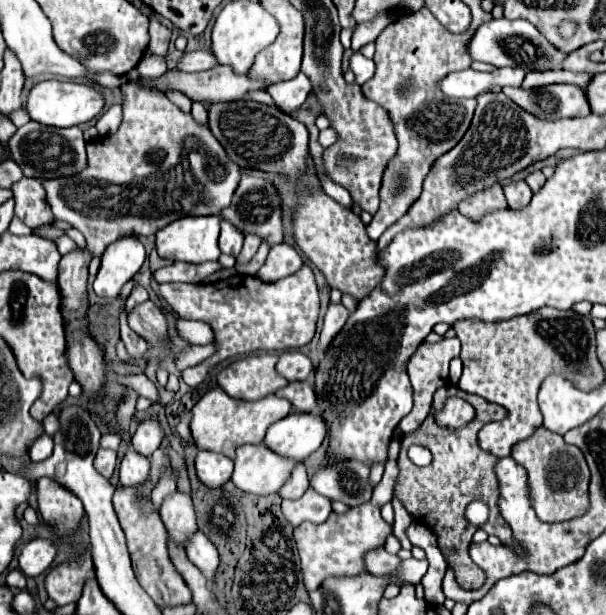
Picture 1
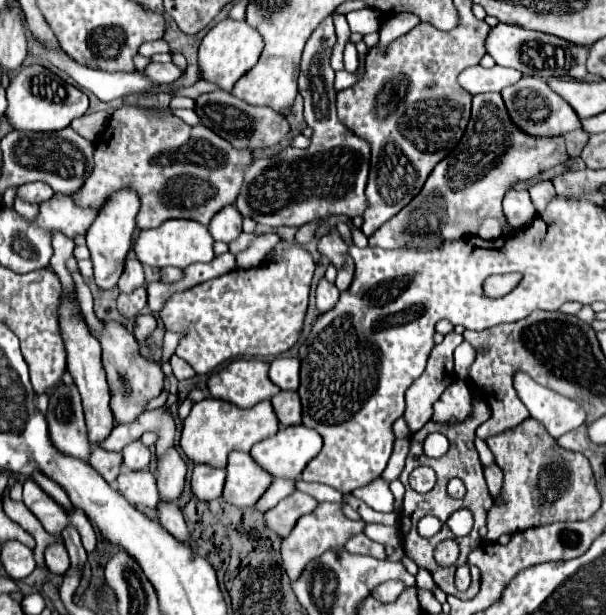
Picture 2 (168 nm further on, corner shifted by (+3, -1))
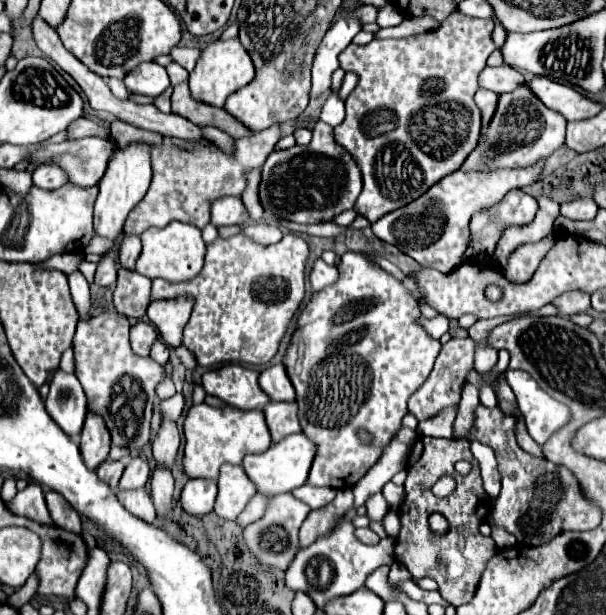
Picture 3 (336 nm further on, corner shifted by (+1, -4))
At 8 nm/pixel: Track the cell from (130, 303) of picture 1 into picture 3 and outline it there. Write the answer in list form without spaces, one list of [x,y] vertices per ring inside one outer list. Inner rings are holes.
[[[123,236],[123,242],[119,246],[119,264],[123,268],[133,270],[135,268],[135,260],[139,258],[141,252],[141,240],[139,236]]]

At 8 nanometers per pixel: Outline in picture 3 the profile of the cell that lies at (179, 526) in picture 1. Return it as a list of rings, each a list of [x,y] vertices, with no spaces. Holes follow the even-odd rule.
[[[163,418],[159,432],[157,432],[155,440],[151,442],[153,458],[157,460],[157,464],[171,466],[175,456],[177,456],[179,444],[181,444],[181,436],[179,436],[179,430],[177,430],[177,424],[173,420]]]

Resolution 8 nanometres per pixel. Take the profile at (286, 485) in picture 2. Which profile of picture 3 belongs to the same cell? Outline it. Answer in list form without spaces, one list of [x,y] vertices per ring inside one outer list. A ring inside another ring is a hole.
[[[261,494],[253,496],[253,498],[249,500],[247,508],[241,512],[241,516],[237,516],[235,522],[237,522],[241,528],[245,528],[245,526],[249,526],[251,522],[259,520],[259,518],[265,514],[265,506],[267,506],[267,502],[269,502],[269,498],[261,496]]]

